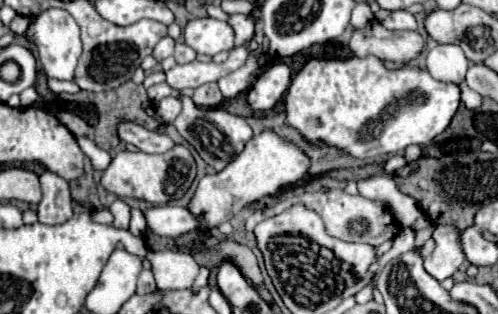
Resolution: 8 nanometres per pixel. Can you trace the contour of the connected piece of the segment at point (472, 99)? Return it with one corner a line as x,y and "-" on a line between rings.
464,82
460,84
460,90
462,90
462,102
466,104
466,108
476,110
482,106
482,96
478,92
472,92

